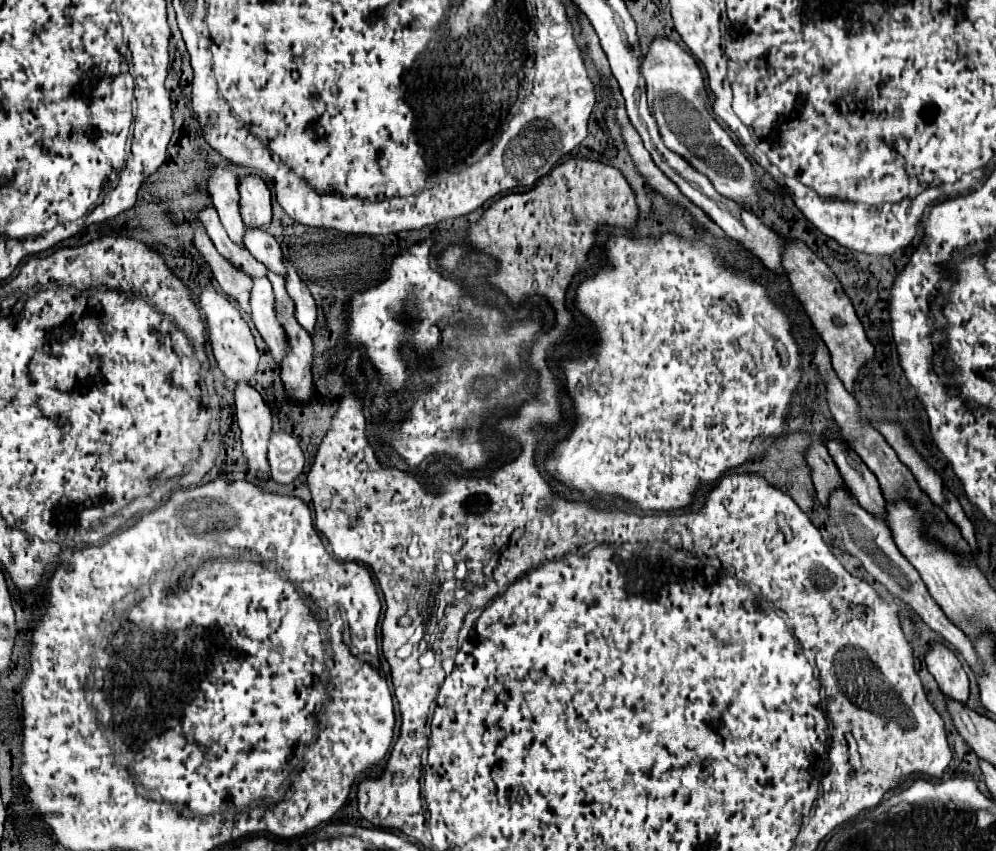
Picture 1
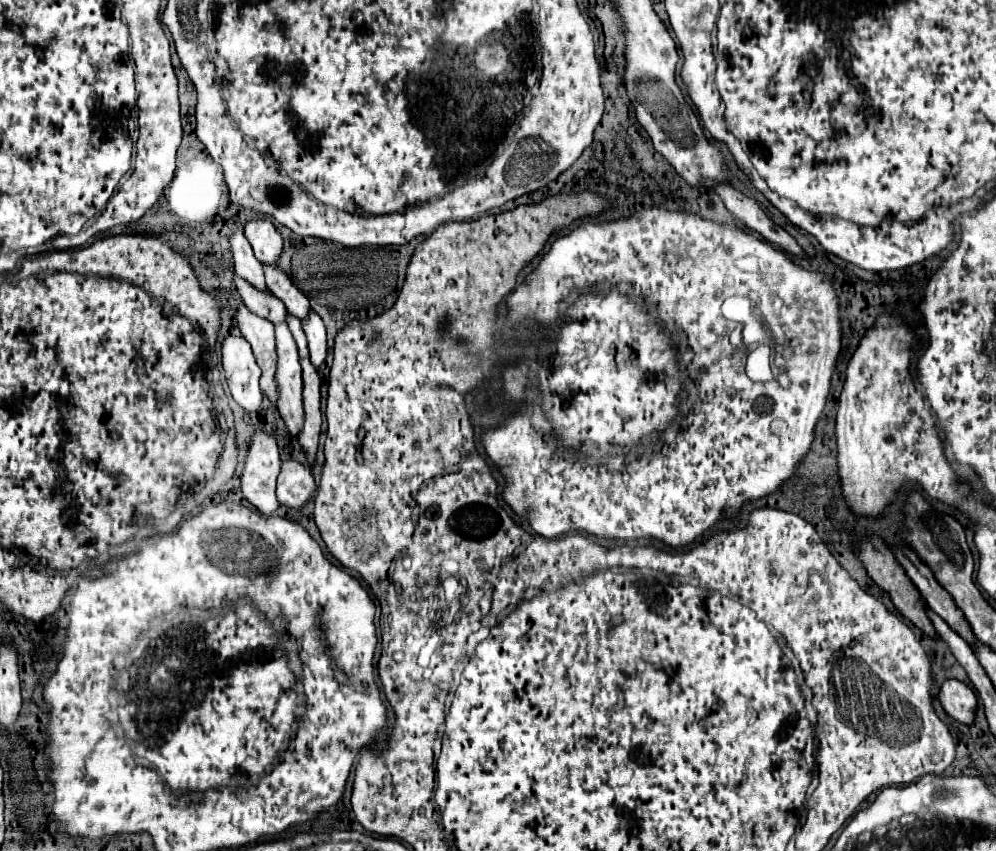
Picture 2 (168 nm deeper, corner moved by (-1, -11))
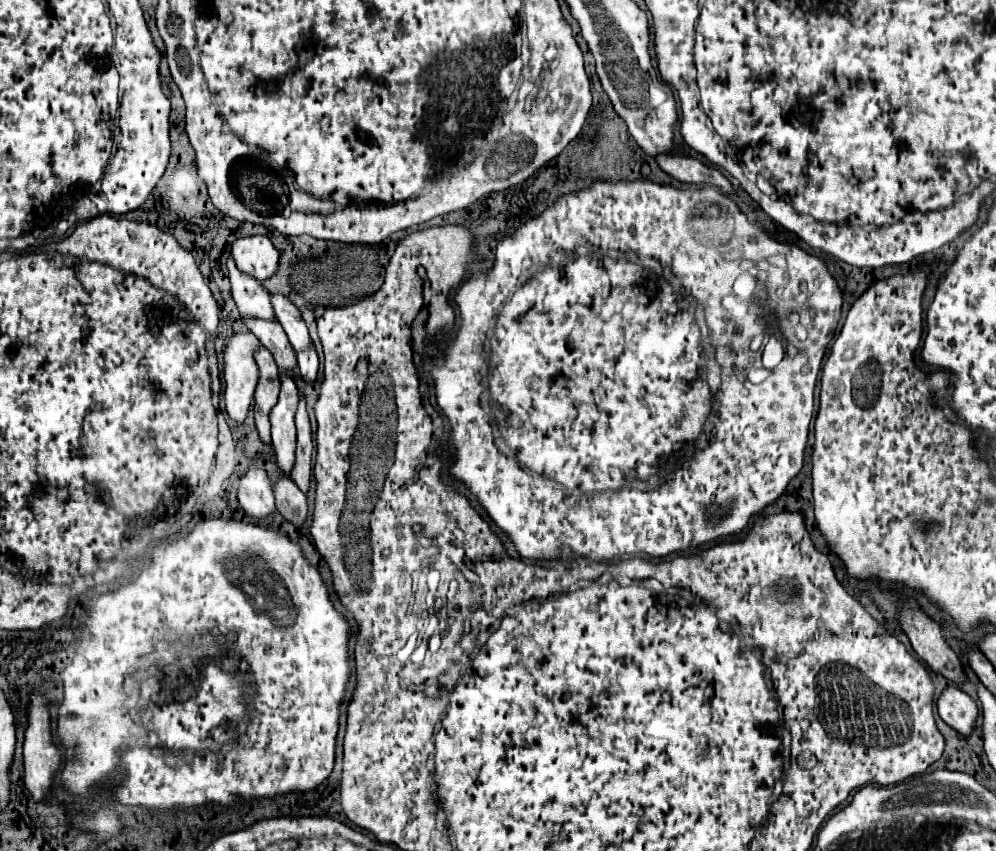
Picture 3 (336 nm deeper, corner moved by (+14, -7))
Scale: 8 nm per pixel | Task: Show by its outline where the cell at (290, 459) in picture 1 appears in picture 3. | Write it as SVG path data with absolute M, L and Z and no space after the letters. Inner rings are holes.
M282 477L274 485L274 495L276 495L278 513L294 527L302 527L308 517L308 499L296 487L296 483L292 483L288 477Z

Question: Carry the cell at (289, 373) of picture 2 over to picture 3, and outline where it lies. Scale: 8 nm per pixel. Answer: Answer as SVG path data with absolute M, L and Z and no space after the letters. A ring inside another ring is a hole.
M280 371L282 389L280 399L276 407L270 413L272 423L272 443L276 451L276 465L278 469L290 477L294 467L294 451L296 451L296 427L294 427L294 415L298 407L298 389L292 381L292 377L286 371Z

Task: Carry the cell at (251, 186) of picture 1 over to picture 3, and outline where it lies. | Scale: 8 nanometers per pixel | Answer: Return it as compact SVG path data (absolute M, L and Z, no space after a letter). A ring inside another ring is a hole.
M264 235L234 241L232 259L240 271L246 271L258 283L264 283L278 271L278 251Z

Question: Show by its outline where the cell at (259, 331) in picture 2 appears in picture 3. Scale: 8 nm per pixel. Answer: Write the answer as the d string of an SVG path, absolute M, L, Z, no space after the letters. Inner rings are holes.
M262 347L256 353L256 363L260 367L260 381L256 389L256 405L254 405L254 417L256 417L256 429L260 433L260 439L266 445L272 445L270 441L270 411L276 405L278 391L280 391L280 377L278 377L278 367L272 359L272 353Z

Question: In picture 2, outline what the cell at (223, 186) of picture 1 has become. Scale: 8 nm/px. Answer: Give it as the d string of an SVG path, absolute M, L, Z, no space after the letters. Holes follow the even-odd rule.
M237 227L231 235L229 235L229 245L231 245L231 253L233 253L233 263L235 263L235 273L239 277L243 277L245 281L249 281L251 285L255 285L257 289L267 289L265 285L265 277L263 277L263 265L259 263L259 259L255 259L249 241L243 235L243 229Z

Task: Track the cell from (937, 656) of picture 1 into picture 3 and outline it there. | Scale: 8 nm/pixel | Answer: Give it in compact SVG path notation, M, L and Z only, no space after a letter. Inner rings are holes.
M948 687L938 699L938 715L964 737L970 737L978 719L978 705L958 687Z

